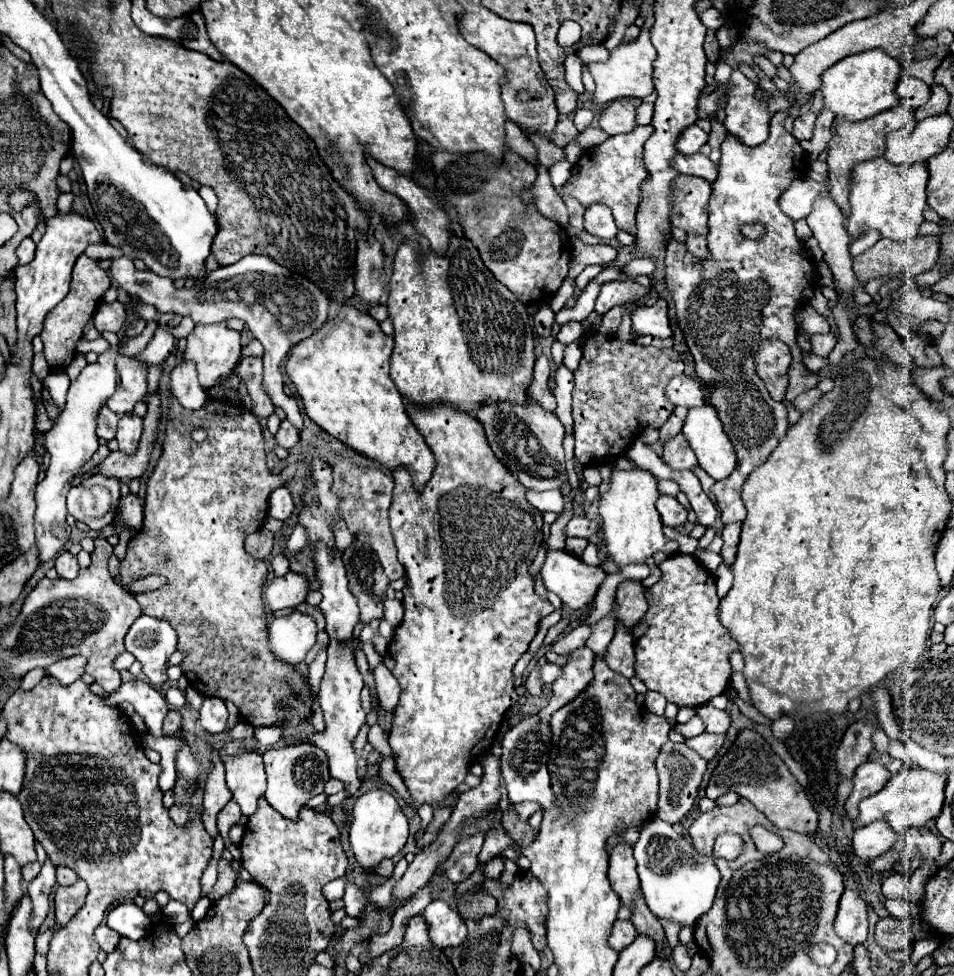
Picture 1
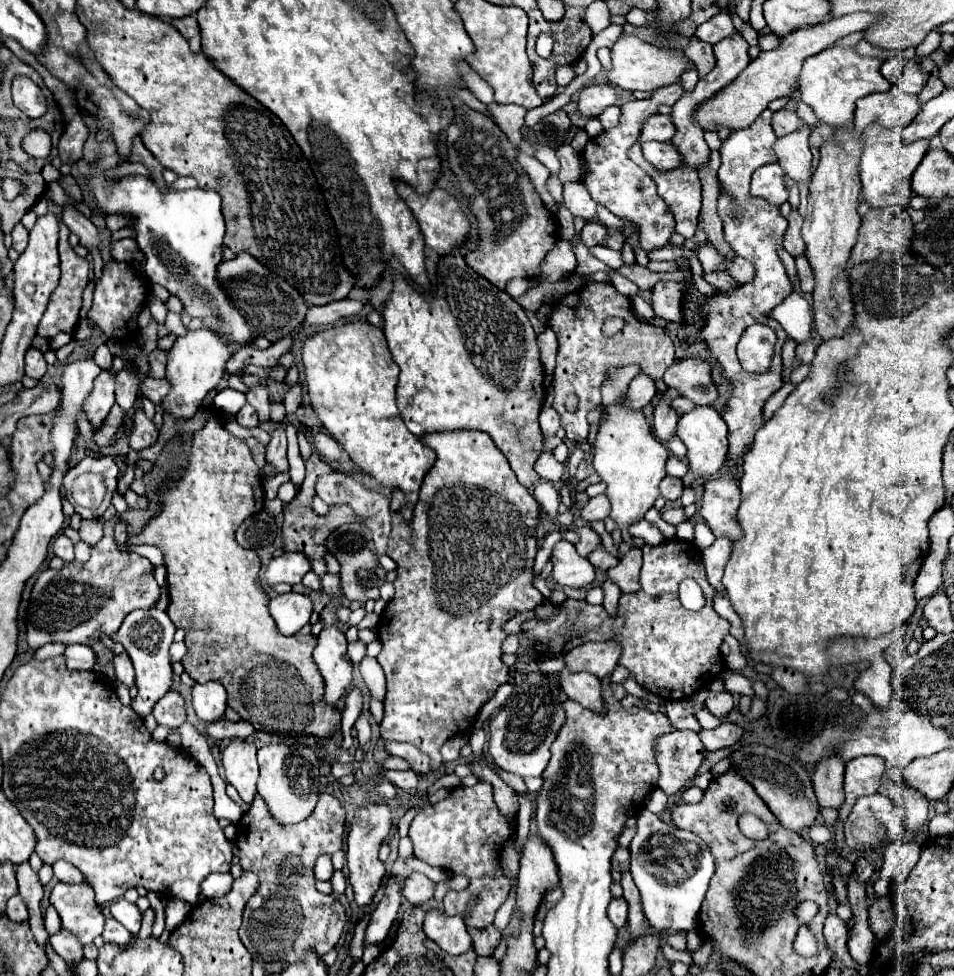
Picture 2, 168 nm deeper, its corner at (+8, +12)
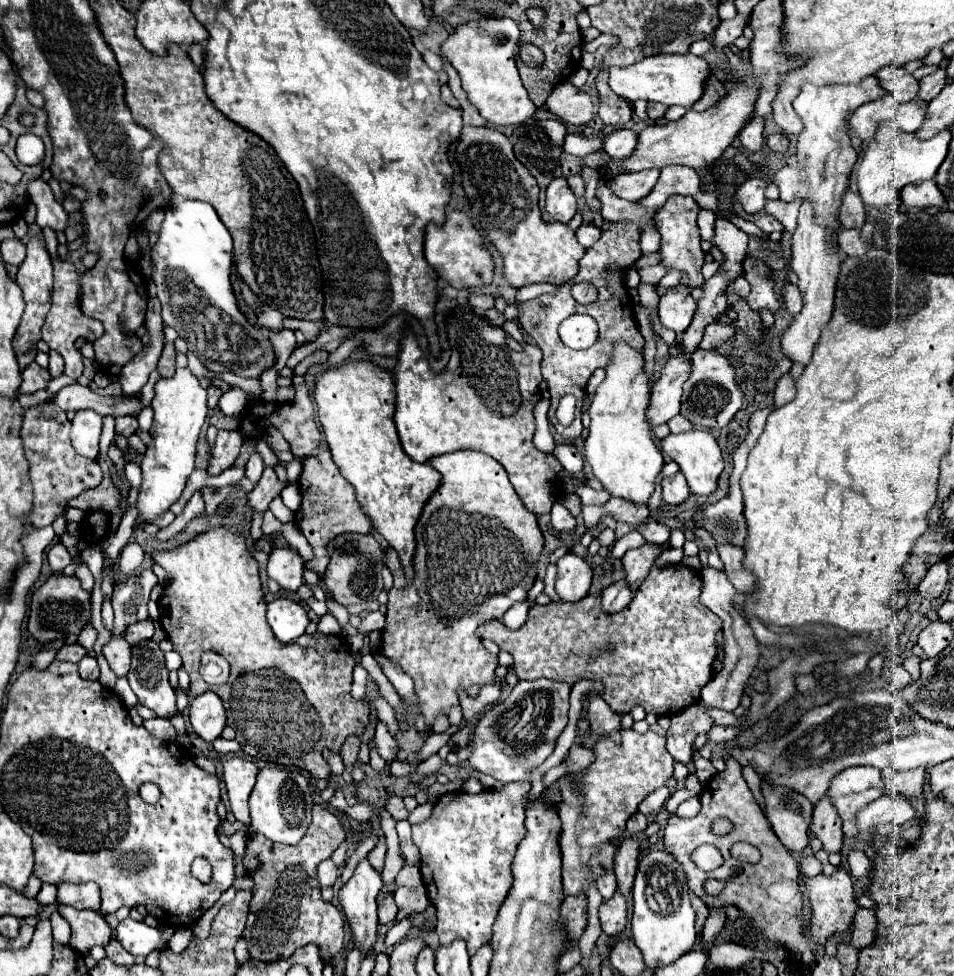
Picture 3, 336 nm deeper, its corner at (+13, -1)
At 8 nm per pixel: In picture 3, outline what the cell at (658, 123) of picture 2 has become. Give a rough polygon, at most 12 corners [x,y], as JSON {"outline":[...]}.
{"outline":[[617,128],[603,138],[603,150],[611,158],[633,152],[635,132]]}

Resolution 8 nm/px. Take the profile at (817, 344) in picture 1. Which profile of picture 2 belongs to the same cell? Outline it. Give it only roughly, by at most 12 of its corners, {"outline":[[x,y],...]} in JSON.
{"outline":[[808,339],[796,347],[796,357],[810,363],[816,355],[816,339]]}

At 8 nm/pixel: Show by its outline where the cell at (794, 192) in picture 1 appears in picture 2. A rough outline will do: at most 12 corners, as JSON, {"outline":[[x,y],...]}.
{"outline":[[764,165],[752,175],[754,197],[772,205],[788,201],[786,171]]}

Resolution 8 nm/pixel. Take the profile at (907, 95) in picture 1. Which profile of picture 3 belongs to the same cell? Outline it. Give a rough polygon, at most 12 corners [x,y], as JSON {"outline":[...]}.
{"outline":[[903,66],[875,74],[899,102],[913,100],[919,82]]}

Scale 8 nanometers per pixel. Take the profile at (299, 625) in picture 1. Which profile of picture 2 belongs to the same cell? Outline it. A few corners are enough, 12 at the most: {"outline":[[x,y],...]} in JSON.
{"outline":[[298,593],[270,599],[282,635],[298,633],[312,615],[312,601]]}

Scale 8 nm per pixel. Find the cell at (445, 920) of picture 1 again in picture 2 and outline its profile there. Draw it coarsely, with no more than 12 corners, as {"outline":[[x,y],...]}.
{"outline":[[428,909],[424,933],[442,951],[472,947],[460,915]]}

